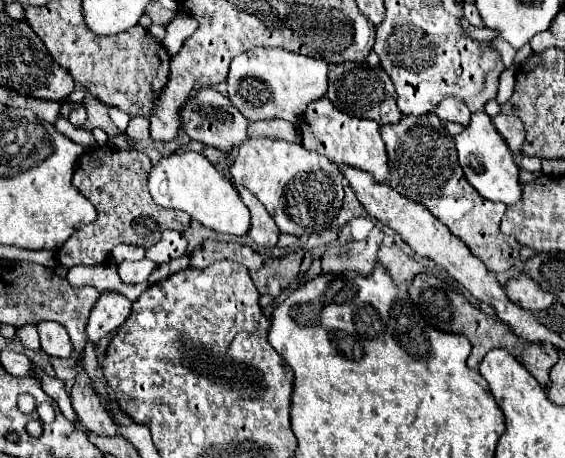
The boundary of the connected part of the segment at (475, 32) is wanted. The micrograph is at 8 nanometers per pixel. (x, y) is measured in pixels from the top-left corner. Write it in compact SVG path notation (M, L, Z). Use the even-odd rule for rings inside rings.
M464 17L460 19L460 23L462 23L462 25L466 25L464 29L470 29L470 33L468 33L468 35L470 35L470 37L474 37L474 39L478 39L478 41L492 41L492 39L496 39L496 37L498 37L498 33L496 33L496 31L480 31L480 29L476 29L476 27L474 27L474 25L470 25Z

